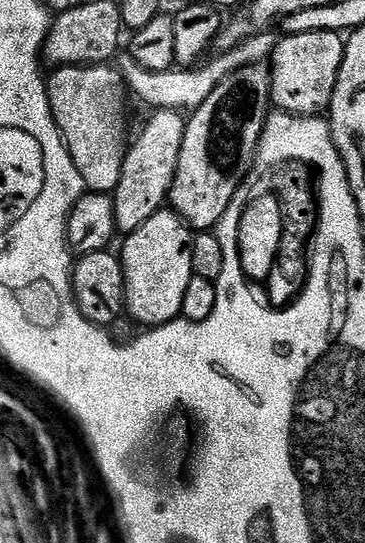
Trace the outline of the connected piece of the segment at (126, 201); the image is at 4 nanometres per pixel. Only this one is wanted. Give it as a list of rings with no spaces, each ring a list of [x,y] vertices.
[[[158,109],[149,116],[149,121],[142,127],[136,141],[134,138],[128,146],[121,178],[111,194],[117,233],[121,235],[134,233],[143,227],[143,223],[147,223],[147,219],[151,219],[151,215],[166,208],[175,171],[179,167],[186,118],[176,109]]]

